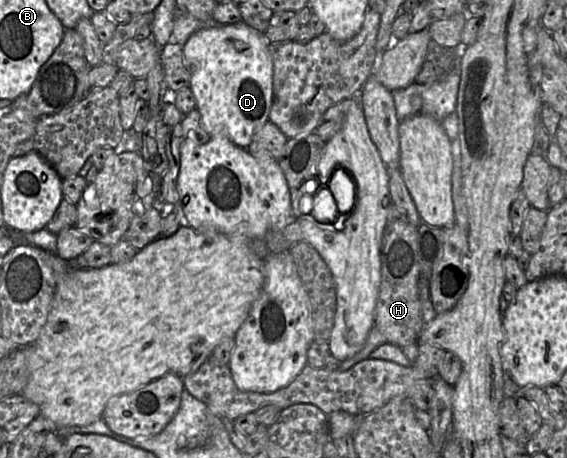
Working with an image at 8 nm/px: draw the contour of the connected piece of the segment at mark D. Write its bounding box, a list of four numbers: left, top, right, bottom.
[183,21,273,148]

